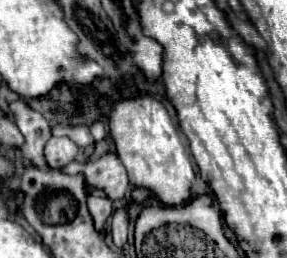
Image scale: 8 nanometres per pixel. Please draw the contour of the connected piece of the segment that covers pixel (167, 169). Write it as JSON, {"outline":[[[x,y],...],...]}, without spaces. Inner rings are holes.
{"outline":[[[137,96],[117,102],[107,108],[107,114],[119,160],[127,168],[129,184],[147,188],[165,206],[181,206],[189,202],[191,184],[195,180],[193,164],[165,106],[155,98]]]}

